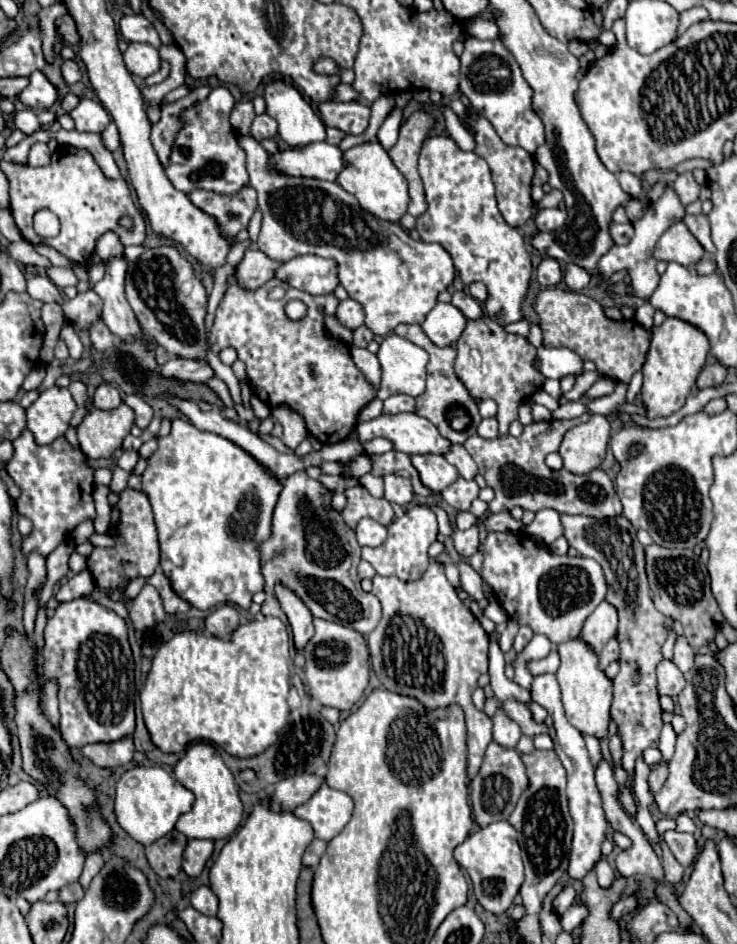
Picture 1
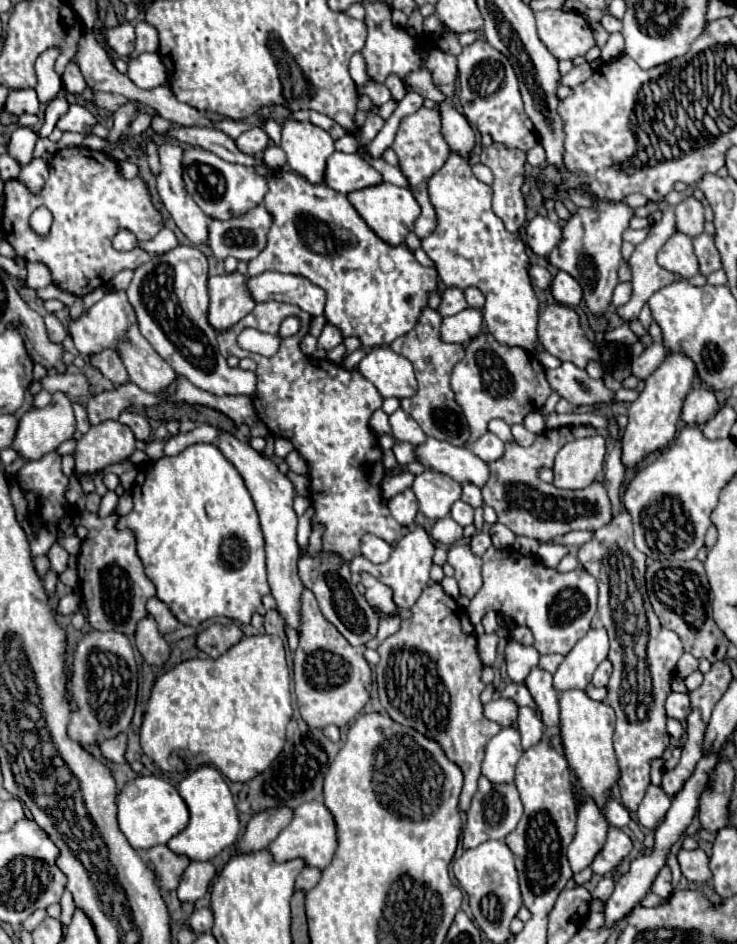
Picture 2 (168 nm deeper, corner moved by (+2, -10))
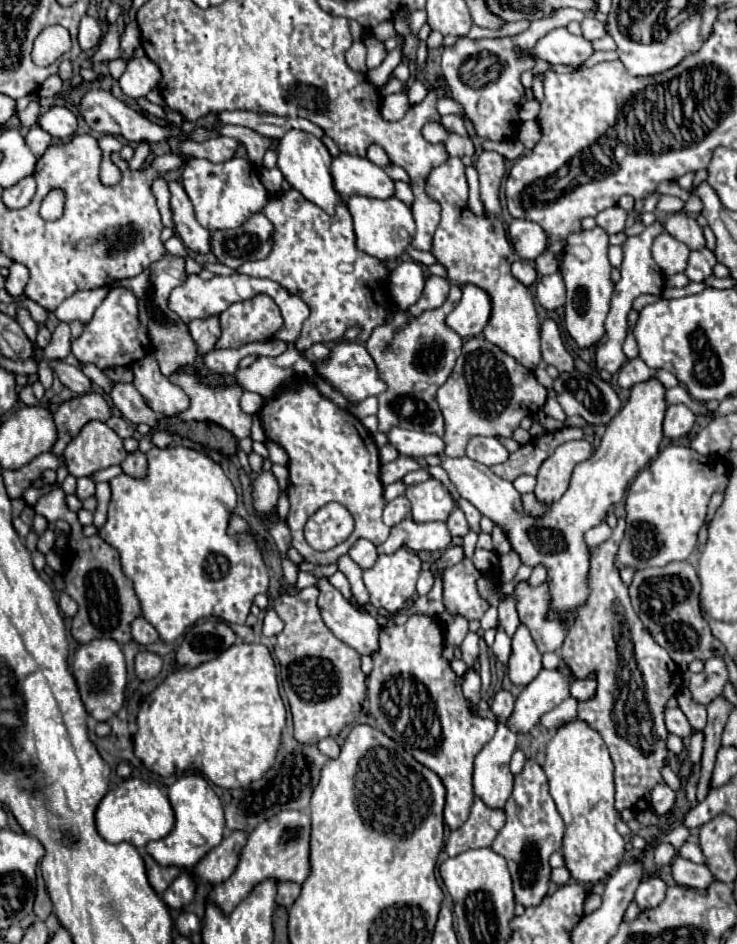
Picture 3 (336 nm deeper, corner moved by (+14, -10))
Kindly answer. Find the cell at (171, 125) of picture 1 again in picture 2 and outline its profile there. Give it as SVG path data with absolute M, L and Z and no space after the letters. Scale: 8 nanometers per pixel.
M162 144L158 148L158 154L160 154L162 172L160 172L160 176L156 176L156 180L158 180L160 198L166 206L166 210L172 214L176 226L184 232L184 236L192 244L206 244L208 242L208 222L210 222L210 218L198 208L194 198L186 192L186 188L182 184L182 148L176 146L176 144Z

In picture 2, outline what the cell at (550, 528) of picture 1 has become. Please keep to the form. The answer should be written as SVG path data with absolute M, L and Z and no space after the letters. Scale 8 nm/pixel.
M568 532L562 536L562 544L568 548L580 548L592 538L594 538L594 532Z

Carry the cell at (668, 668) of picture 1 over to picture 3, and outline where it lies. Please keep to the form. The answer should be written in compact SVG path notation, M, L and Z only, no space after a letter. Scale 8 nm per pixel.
M664 708L664 716L666 716L668 732L672 732L680 738L688 738L692 734L688 718L684 716L684 712L680 708Z

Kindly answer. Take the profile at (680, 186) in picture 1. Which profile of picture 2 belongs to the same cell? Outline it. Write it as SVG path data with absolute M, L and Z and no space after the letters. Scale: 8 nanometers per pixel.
M688 198L680 202L676 208L676 224L678 232L694 238L704 232L704 208L696 198Z

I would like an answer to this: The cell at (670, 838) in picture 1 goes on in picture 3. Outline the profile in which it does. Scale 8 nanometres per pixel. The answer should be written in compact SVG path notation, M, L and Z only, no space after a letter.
M678 854L672 860L672 878L680 886L688 886L688 888L696 888L696 890L708 888L714 880L706 864L696 864Z

